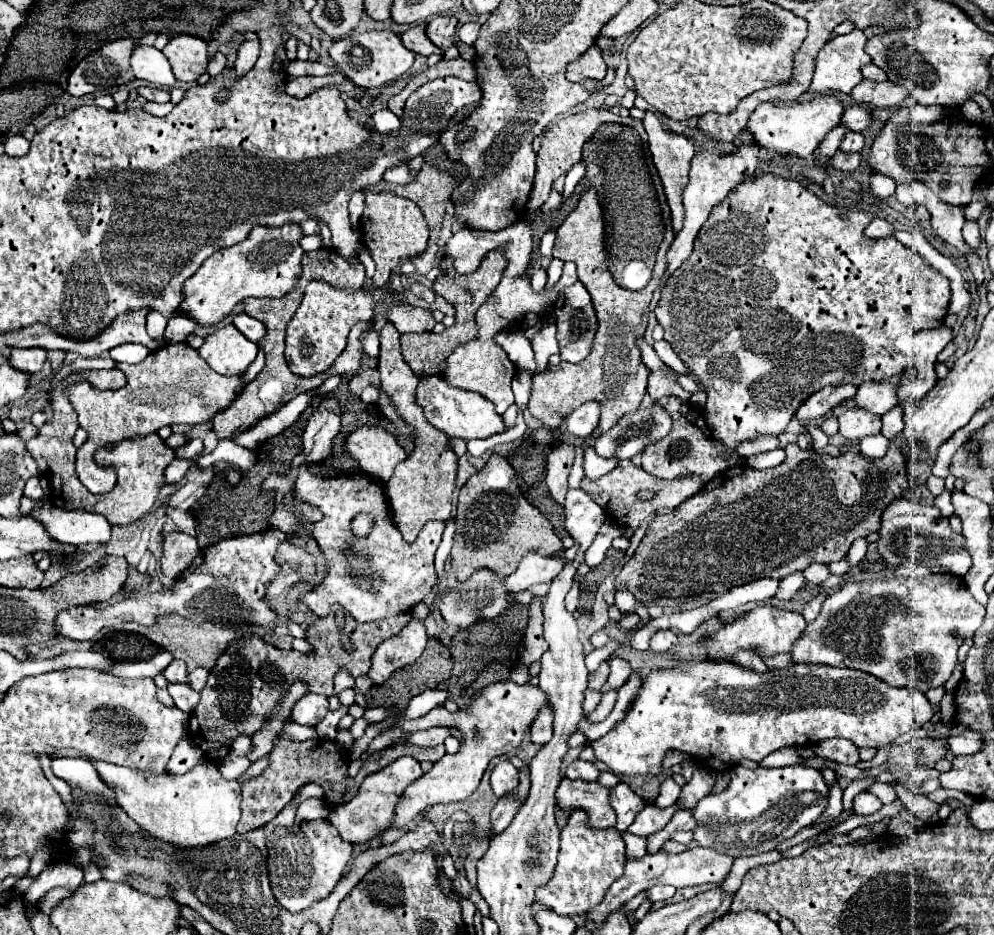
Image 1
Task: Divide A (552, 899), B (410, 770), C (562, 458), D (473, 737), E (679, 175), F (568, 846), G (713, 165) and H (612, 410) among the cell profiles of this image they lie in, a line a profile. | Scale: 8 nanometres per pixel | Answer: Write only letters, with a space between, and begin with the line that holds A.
A F
B
C
D
E
G
H

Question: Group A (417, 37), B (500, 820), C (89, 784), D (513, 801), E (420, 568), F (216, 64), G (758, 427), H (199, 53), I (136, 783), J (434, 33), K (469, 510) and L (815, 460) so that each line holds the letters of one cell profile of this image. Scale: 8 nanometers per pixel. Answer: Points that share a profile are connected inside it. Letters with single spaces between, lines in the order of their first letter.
A
B D
C
E
F
G
H
I
J
K
L

